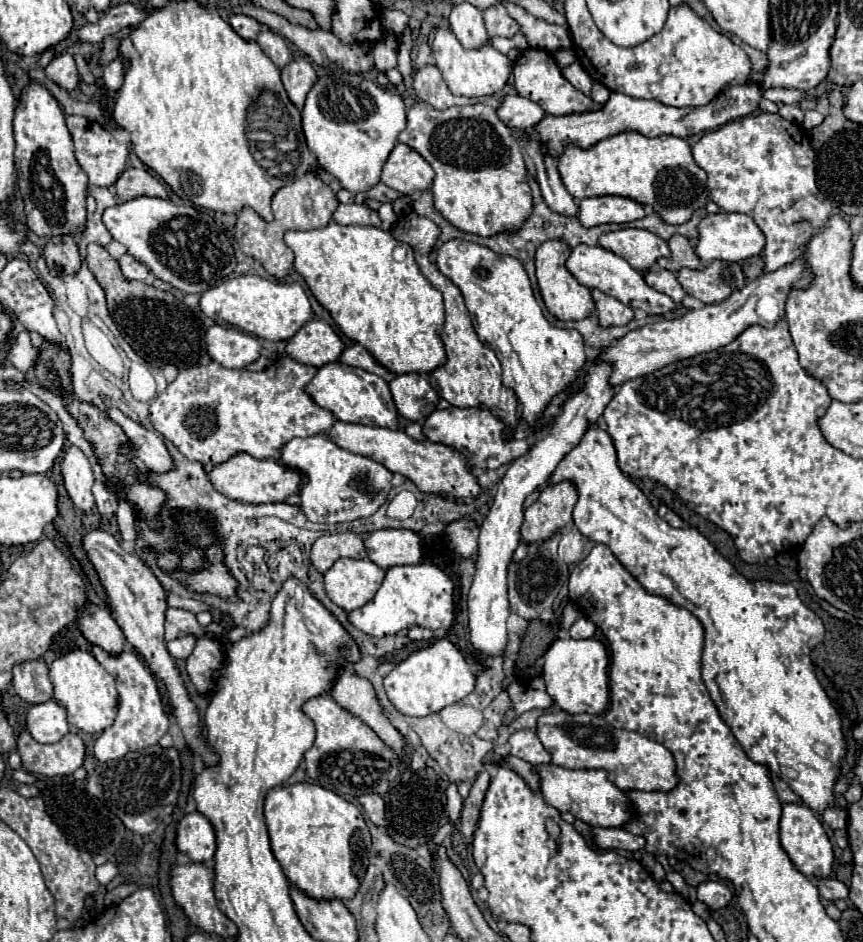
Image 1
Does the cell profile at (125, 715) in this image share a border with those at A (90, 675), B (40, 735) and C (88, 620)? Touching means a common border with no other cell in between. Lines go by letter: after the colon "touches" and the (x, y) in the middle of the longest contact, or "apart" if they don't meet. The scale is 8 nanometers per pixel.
A: touches (116, 691)
B: apart
C: touches (106, 651)

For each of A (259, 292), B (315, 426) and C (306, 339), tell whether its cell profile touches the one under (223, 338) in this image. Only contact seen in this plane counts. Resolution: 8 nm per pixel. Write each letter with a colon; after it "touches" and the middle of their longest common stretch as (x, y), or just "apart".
A: touches (241, 330)
B: touches (227, 367)
C: apart

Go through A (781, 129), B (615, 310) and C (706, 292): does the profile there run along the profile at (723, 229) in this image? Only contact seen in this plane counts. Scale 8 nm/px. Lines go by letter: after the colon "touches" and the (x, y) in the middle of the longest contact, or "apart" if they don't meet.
A: touches (754, 223)
B: apart
C: touches (723, 260)

